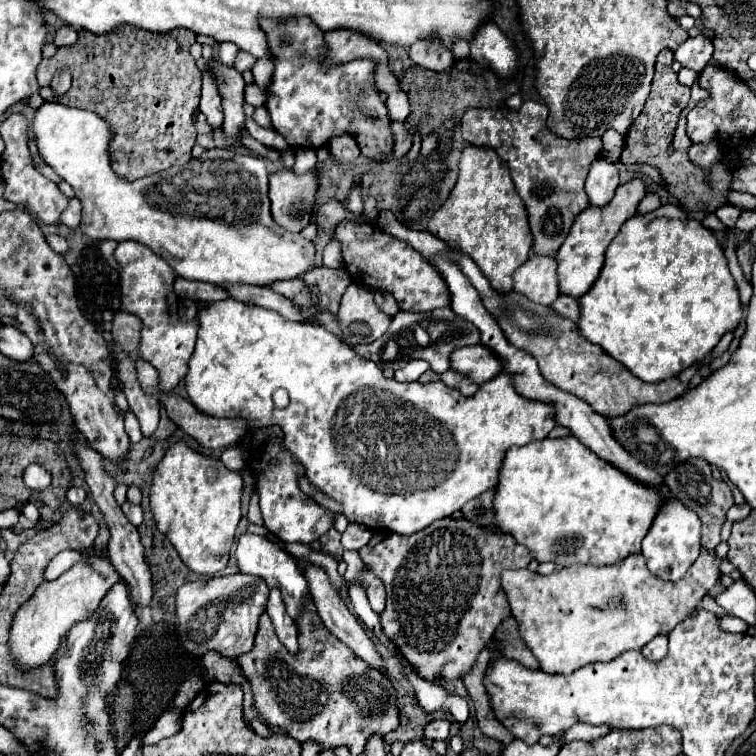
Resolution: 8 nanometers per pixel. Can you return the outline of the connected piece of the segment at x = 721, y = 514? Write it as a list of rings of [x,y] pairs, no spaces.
[[[687,460],[685,464],[675,466],[665,478],[663,478],[665,486],[669,488],[669,492],[687,508],[695,510],[697,516],[703,522],[703,530],[701,530],[701,544],[707,550],[715,550],[715,546],[721,542],[721,528],[725,524],[725,514],[727,510],[735,504],[733,502],[733,494],[731,488],[725,482],[717,482],[711,476],[711,466],[705,460]]]

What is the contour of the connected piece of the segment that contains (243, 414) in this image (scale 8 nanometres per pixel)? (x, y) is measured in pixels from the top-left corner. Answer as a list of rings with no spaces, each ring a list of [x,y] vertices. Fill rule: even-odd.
[[[223,300],[223,302],[209,302],[203,304],[197,310],[197,322],[199,322],[199,332],[197,332],[197,346],[195,352],[189,360],[189,372],[185,376],[185,388],[191,398],[191,402],[197,406],[197,410],[213,414],[213,416],[225,416],[225,418],[245,418],[253,428],[265,428],[265,426],[281,426],[285,434],[285,448],[297,458],[299,464],[305,466],[305,476],[309,478],[311,486],[319,490],[321,494],[329,496],[331,500],[339,502],[343,506],[343,514],[347,516],[349,522],[363,524],[371,530],[391,530],[397,534],[415,534],[435,520],[441,520],[445,516],[451,516],[453,512],[461,510],[469,500],[477,498],[485,490],[493,490],[499,482],[499,472],[501,464],[505,458],[505,452],[511,446],[525,446],[533,440],[547,438],[547,434],[555,428],[555,408],[549,402],[541,400],[531,400],[525,398],[517,392],[515,388],[515,378],[509,376],[507,372],[497,374],[493,380],[485,382],[479,386],[479,392],[475,396],[463,396],[461,392],[445,386],[443,382],[409,382],[409,384],[399,384],[397,380],[387,380],[381,372],[381,368],[363,358],[357,356],[349,346],[345,346],[337,336],[327,332],[325,328],[319,328],[317,324],[299,324],[299,322],[289,322],[277,312],[269,312],[259,306],[247,306],[245,302],[239,300]],[[277,388],[285,388],[289,392],[289,406],[277,408],[271,400],[271,394]]]

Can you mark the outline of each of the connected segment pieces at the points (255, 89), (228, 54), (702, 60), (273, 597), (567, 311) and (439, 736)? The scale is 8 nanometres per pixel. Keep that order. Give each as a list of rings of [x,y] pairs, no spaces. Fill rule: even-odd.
[[[255,82],[253,84],[247,84],[245,86],[245,100],[251,104],[251,106],[265,106],[267,102],[267,92],[263,88],[259,88]]]
[[[225,42],[225,44],[219,44],[219,58],[221,58],[221,62],[225,64],[225,66],[235,66],[235,58],[237,58],[237,46],[235,44],[229,44],[229,42]]]
[[[703,36],[689,38],[681,46],[681,50],[675,52],[675,60],[681,62],[681,66],[693,68],[695,72],[701,72],[707,66],[707,62],[711,60],[711,56],[713,56],[713,44]]]
[[[271,588],[271,592],[269,592],[267,614],[269,614],[269,618],[275,626],[275,632],[277,632],[279,640],[289,648],[289,652],[297,652],[297,626],[285,610],[283,596],[281,596],[279,588]]]
[[[559,294],[557,300],[551,304],[551,308],[557,314],[561,314],[561,316],[573,320],[573,322],[577,322],[577,298],[571,298],[567,294]]]
[[[433,720],[433,722],[429,722],[425,726],[423,738],[429,738],[429,740],[447,740],[449,738],[449,726],[451,726],[449,720]]]

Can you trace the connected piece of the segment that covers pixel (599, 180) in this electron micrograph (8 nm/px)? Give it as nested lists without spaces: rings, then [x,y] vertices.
[[[597,158],[591,164],[585,192],[593,206],[605,206],[611,198],[615,188],[619,186],[619,172],[613,162],[607,162],[605,158]]]

